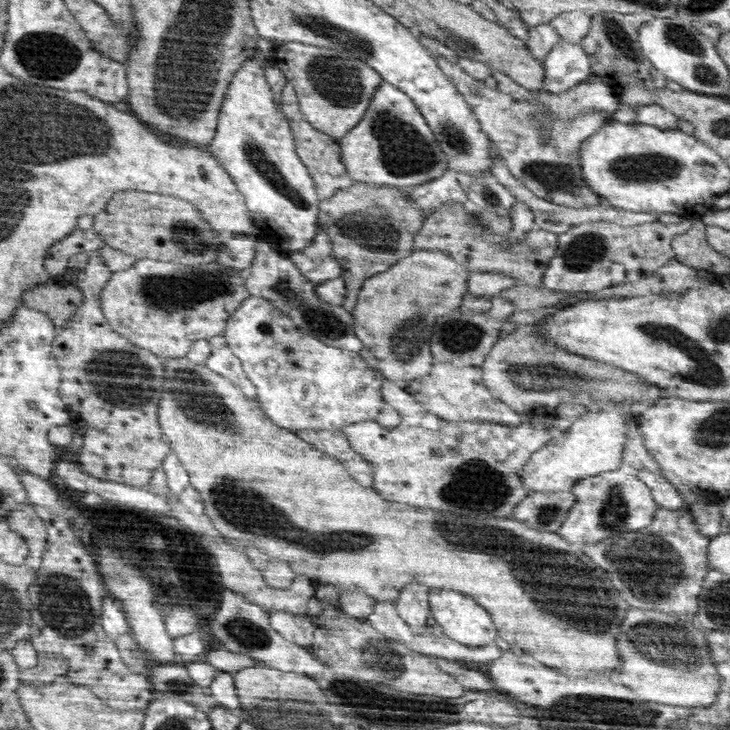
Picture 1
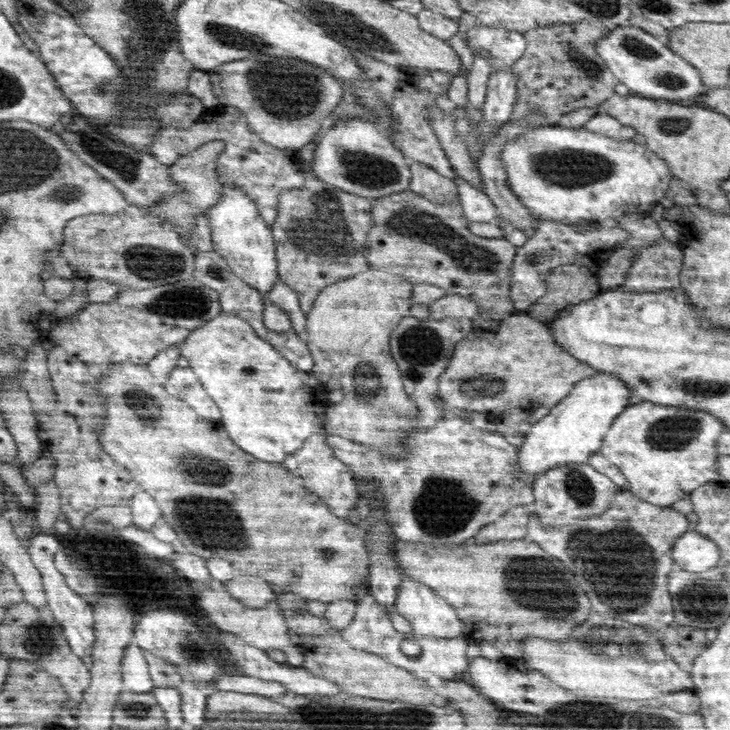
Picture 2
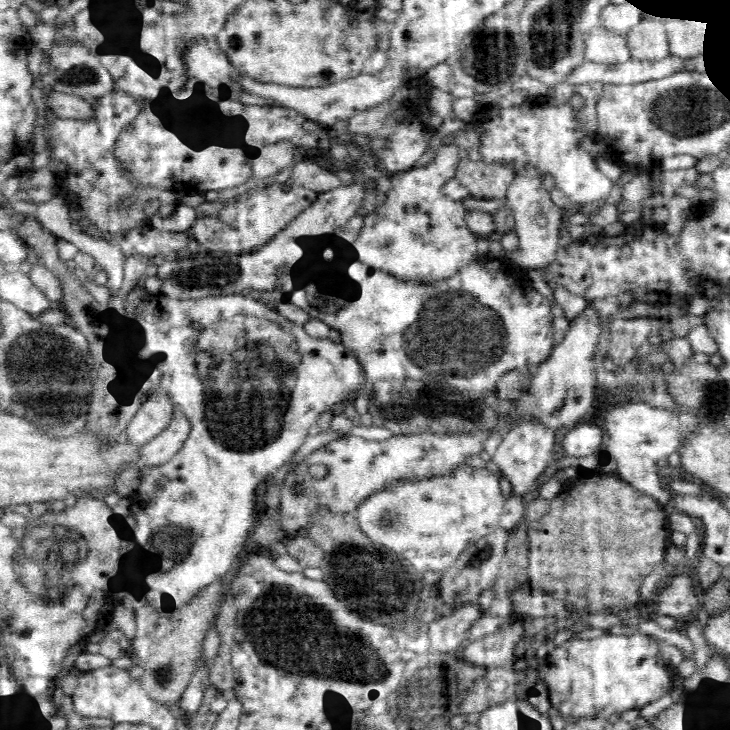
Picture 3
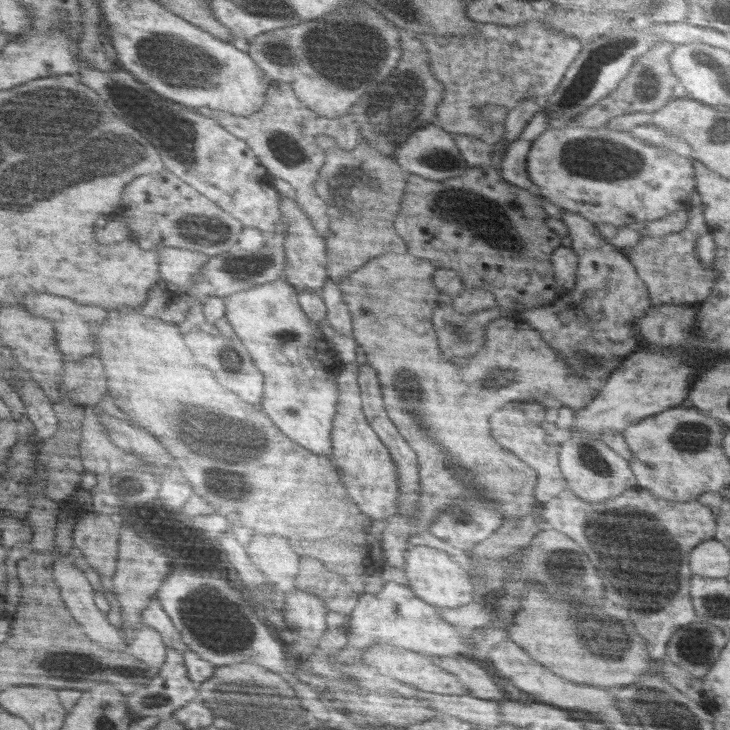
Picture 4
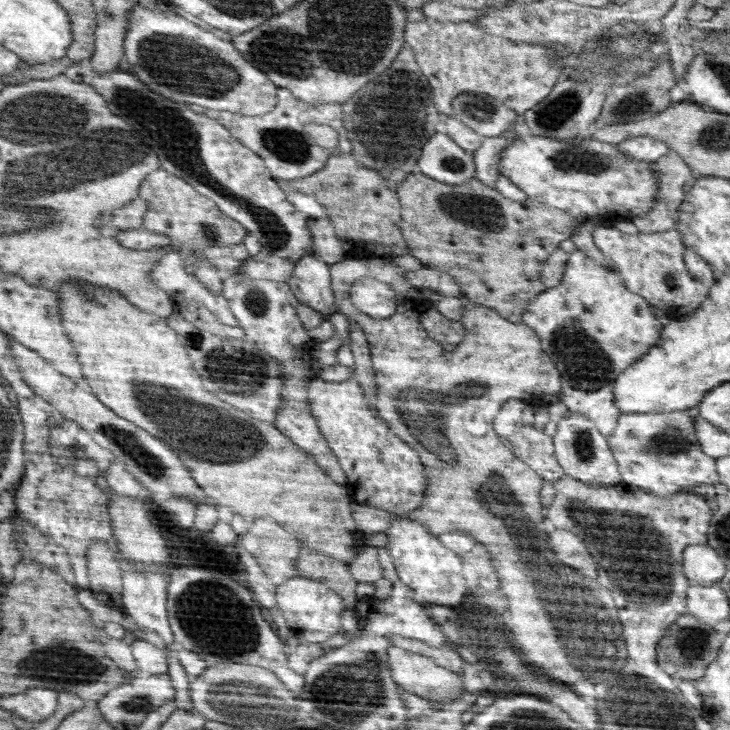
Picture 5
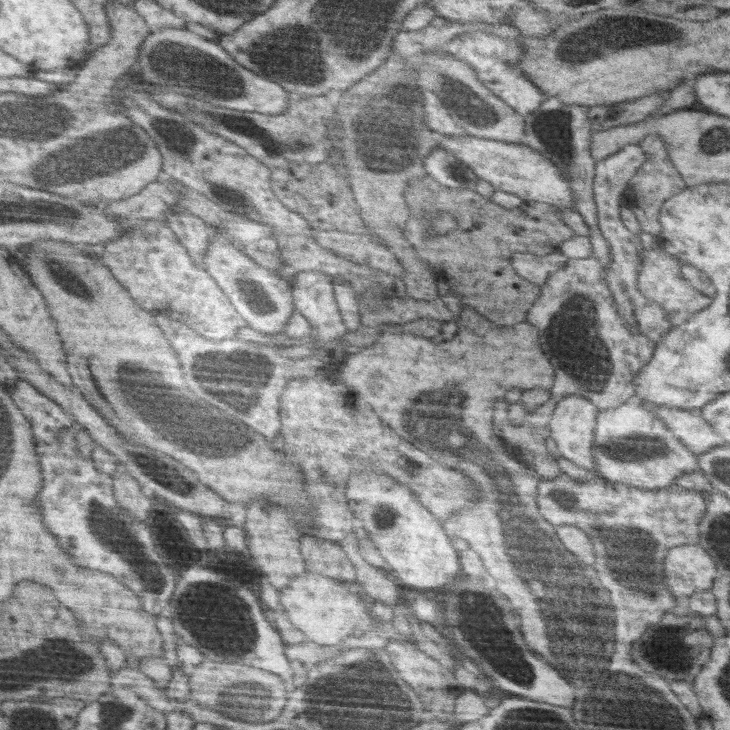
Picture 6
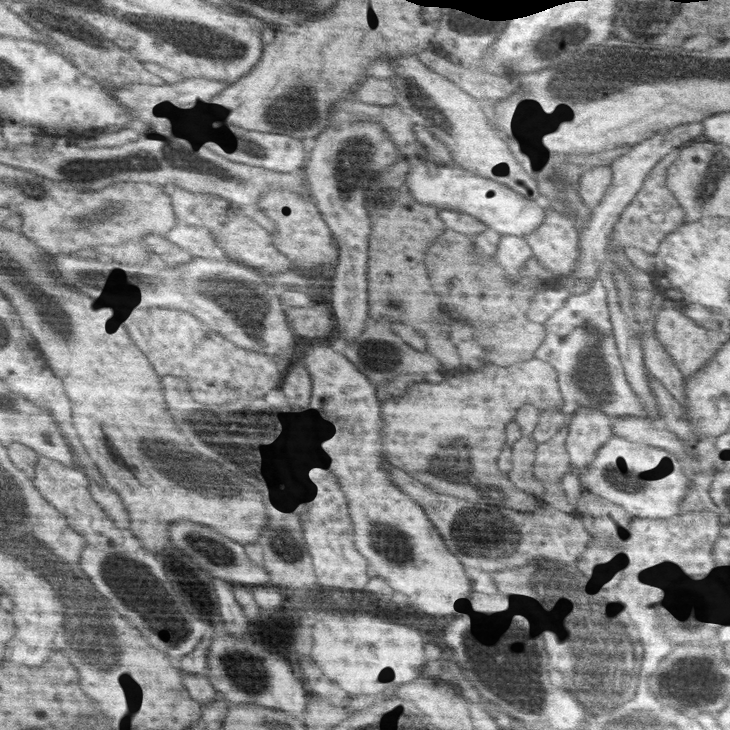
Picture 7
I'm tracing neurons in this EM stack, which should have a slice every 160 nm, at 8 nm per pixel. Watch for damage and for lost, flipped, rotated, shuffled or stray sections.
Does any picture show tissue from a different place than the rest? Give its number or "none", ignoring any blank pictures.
3

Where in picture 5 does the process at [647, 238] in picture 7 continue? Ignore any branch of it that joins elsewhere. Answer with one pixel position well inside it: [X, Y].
[673, 173]

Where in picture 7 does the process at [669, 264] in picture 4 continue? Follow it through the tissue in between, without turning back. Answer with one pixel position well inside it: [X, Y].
[691, 347]

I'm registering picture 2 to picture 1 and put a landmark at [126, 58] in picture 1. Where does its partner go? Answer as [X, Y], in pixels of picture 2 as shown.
[73, 87]

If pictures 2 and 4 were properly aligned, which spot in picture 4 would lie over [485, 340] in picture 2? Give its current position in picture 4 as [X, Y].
[526, 329]

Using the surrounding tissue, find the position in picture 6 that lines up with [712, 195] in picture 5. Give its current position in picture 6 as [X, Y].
[712, 195]

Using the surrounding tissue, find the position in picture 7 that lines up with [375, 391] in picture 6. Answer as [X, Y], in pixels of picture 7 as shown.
[390, 437]

